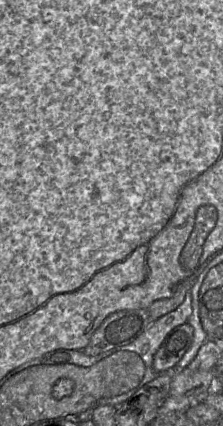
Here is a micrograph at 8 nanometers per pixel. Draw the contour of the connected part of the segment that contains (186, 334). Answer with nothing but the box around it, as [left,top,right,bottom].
[154,322,194,374]

